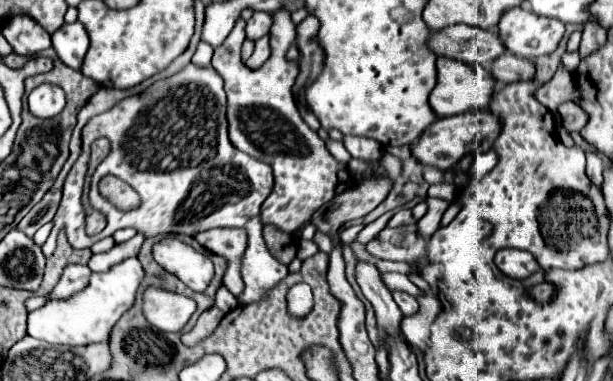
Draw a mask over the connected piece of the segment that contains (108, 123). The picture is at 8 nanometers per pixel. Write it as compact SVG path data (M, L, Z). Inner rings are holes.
M187 64L177 74L151 84L147 90L143 90L137 96L121 100L111 110L93 116L85 124L85 128L81 130L81 154L79 154L77 162L73 164L71 172L65 178L63 198L61 198L59 210L53 218L53 230L51 230L47 242L43 244L41 250L43 250L45 258L49 258L54 253L57 232L61 228L67 230L69 244L77 250L91 248L95 242L99 242L105 236L111 236L119 228L135 228L145 238L151 238L151 236L157 236L157 234L189 234L189 236L195 236L199 232L205 232L205 230L211 230L211 228L221 228L221 226L245 228L247 234L249 234L249 246L247 246L245 258L241 258L241 278L243 278L245 288L237 296L237 304L247 306L251 302L257 302L257 300L265 298L267 292L271 288L275 288L289 274L287 266L277 262L271 256L271 252L265 246L263 234L261 234L261 216L259 216L261 200L265 200L271 194L271 190L273 190L271 166L265 166L265 164L257 162L255 158L249 158L247 154L241 154L239 150L233 150L233 146L227 138L225 90L223 90L221 76L211 66L201 68L201 66L195 66L195 64ZM97 138L107 138L109 144L111 144L111 150L109 150L107 158L93 172L91 186L89 186L89 204L95 210L99 210L101 214L105 214L107 228L97 236L87 236L85 234L85 212L83 212L83 206L81 206L81 190L83 190L83 180L85 180L85 170L87 170L87 160L89 160L89 146ZM107 174L117 176L123 182L127 182L141 196L143 204L137 210L131 210L131 212L123 212L123 210L119 210L111 204L105 204L105 198L99 194L97 184Z

